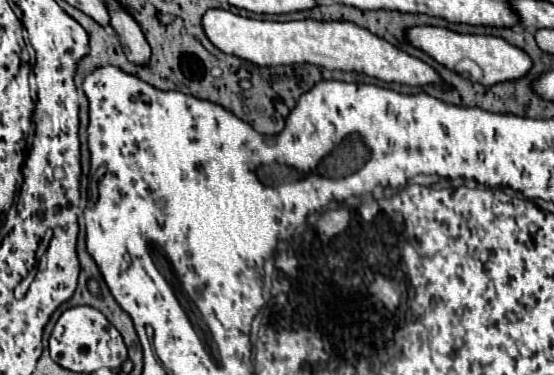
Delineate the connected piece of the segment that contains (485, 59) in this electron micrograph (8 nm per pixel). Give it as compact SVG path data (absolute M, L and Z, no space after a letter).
M416 26L416 28L410 28L406 32L406 36L408 36L408 40L410 40L412 46L424 50L436 62L444 64L450 70L456 70L456 64L462 58L474 60L484 70L484 78L482 78L484 86L494 86L498 82L508 82L508 80L520 80L520 78L524 78L532 70L532 58L524 50L508 44L506 40L502 40L498 36L458 34L458 32L452 32L448 28L434 28L434 26Z

